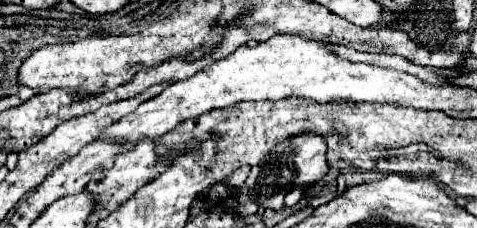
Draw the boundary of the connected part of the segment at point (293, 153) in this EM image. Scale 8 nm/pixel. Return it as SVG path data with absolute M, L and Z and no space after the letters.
M301 132L301 134L295 134L293 138L287 138L285 142L275 144L273 150L269 150L269 160L265 164L251 168L247 186L253 194L253 198L263 208L273 208L273 210L283 208L283 198L289 190L293 190L297 186L315 184L329 172L325 154L327 154L325 136L315 134L315 132Z

